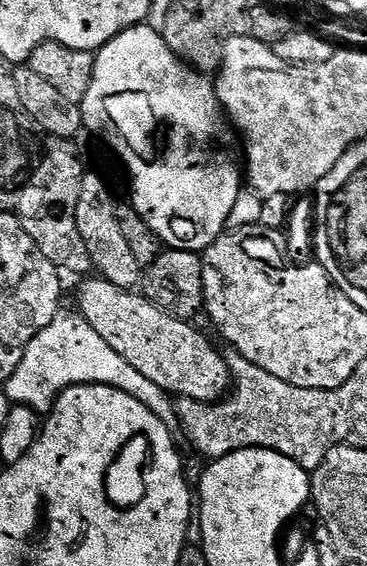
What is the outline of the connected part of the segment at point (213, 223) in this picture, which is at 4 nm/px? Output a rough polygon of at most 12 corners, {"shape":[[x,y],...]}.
{"shape":[[149,26],[81,102],[161,245],[203,253],[242,168],[213,81]]}

